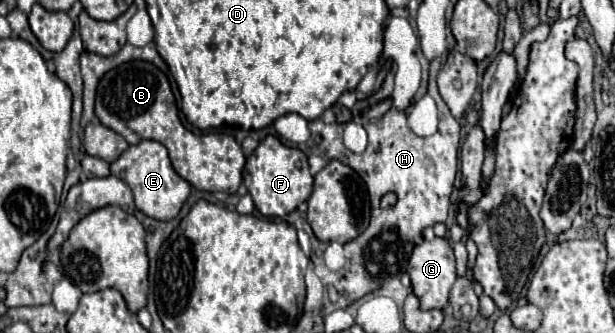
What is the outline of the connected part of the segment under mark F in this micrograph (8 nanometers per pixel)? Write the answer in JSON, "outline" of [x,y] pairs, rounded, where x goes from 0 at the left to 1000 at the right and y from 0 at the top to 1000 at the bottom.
{"outline":[[[434,405],[411,465],[400,483],[395,508],[395,553],[415,604],[415,622],[431,652],[460,652],[480,634],[493,604],[502,598],[509,568],[509,526],[502,520],[499,471],[480,441],[460,435],[450,411]]]}

